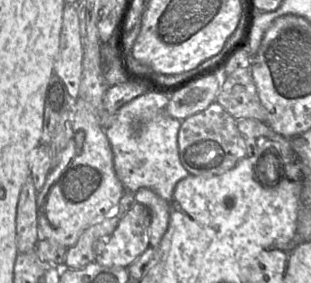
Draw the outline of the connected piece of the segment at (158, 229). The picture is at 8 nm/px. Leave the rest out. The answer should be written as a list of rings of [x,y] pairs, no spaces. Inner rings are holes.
[[[140,189],[134,194],[136,203],[146,206],[151,213],[151,224],[149,228],[150,247],[158,248],[166,233],[170,220],[170,202],[161,198],[150,189]]]

